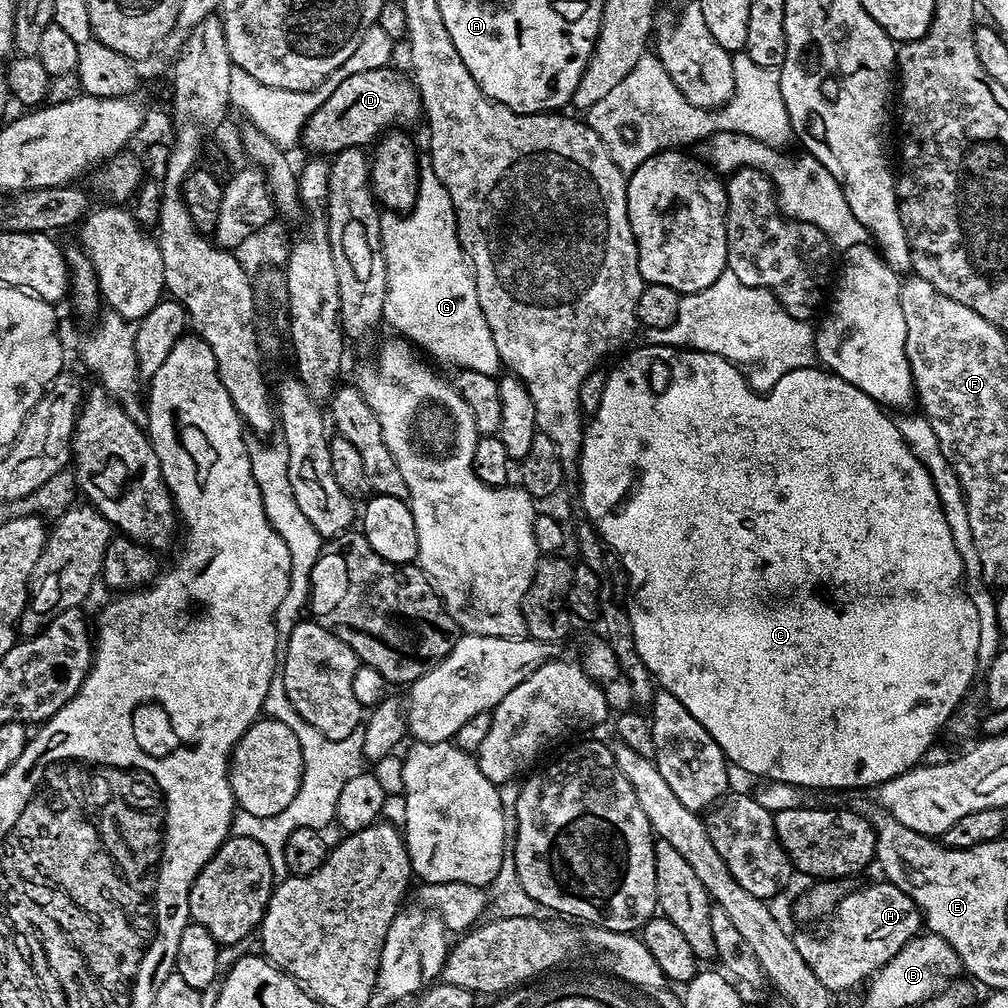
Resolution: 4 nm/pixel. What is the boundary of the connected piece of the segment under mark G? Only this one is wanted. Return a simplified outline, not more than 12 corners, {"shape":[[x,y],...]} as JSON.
{"shape":[[432,167],[385,211],[383,323],[453,369],[502,365]]}

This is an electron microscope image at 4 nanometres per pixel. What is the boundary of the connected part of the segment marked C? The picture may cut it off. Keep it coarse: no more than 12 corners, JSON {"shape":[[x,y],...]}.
{"shape":[[636,348],[580,451],[634,646],[761,781],[978,671],[934,482],[820,366]]}

